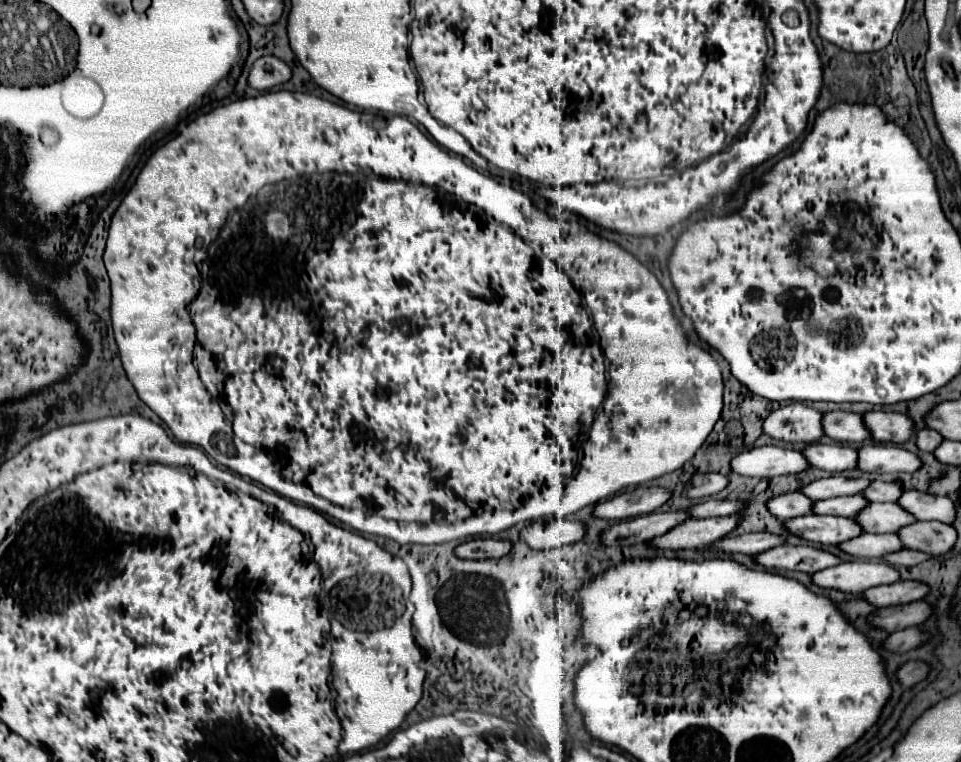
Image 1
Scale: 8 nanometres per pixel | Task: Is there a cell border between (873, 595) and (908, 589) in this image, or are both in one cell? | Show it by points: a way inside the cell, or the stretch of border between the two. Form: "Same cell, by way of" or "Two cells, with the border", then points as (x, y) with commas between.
Same cell, by way of (891, 591)

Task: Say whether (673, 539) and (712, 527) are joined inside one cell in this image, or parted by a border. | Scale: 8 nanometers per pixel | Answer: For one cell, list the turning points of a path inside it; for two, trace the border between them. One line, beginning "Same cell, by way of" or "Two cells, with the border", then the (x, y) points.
Same cell, by way of (692, 528)

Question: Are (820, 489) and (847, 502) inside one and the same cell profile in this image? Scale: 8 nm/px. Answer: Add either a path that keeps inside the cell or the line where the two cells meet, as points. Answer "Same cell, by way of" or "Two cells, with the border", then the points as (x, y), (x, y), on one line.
Two cells, with the border (814, 501), (828, 500), (829, 498), (838, 498), (843, 496), (854, 496), (855, 494), (864, 494)

